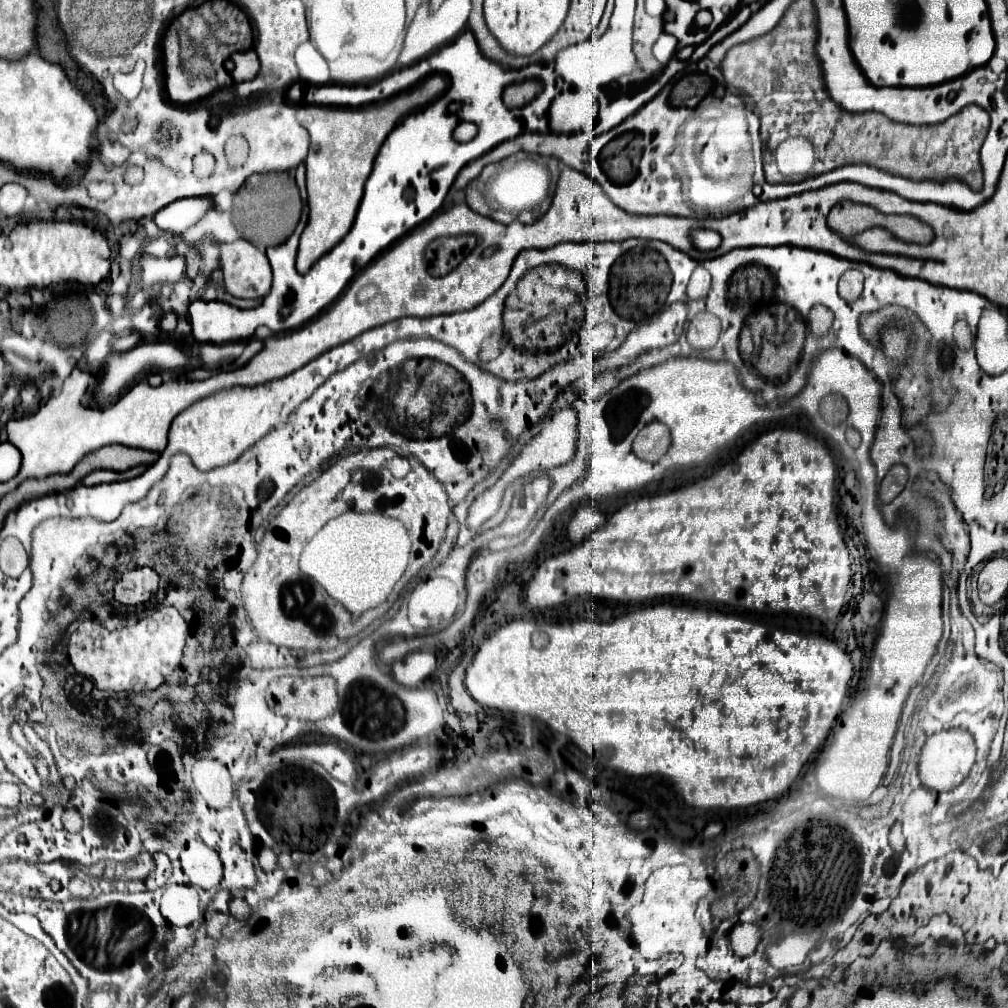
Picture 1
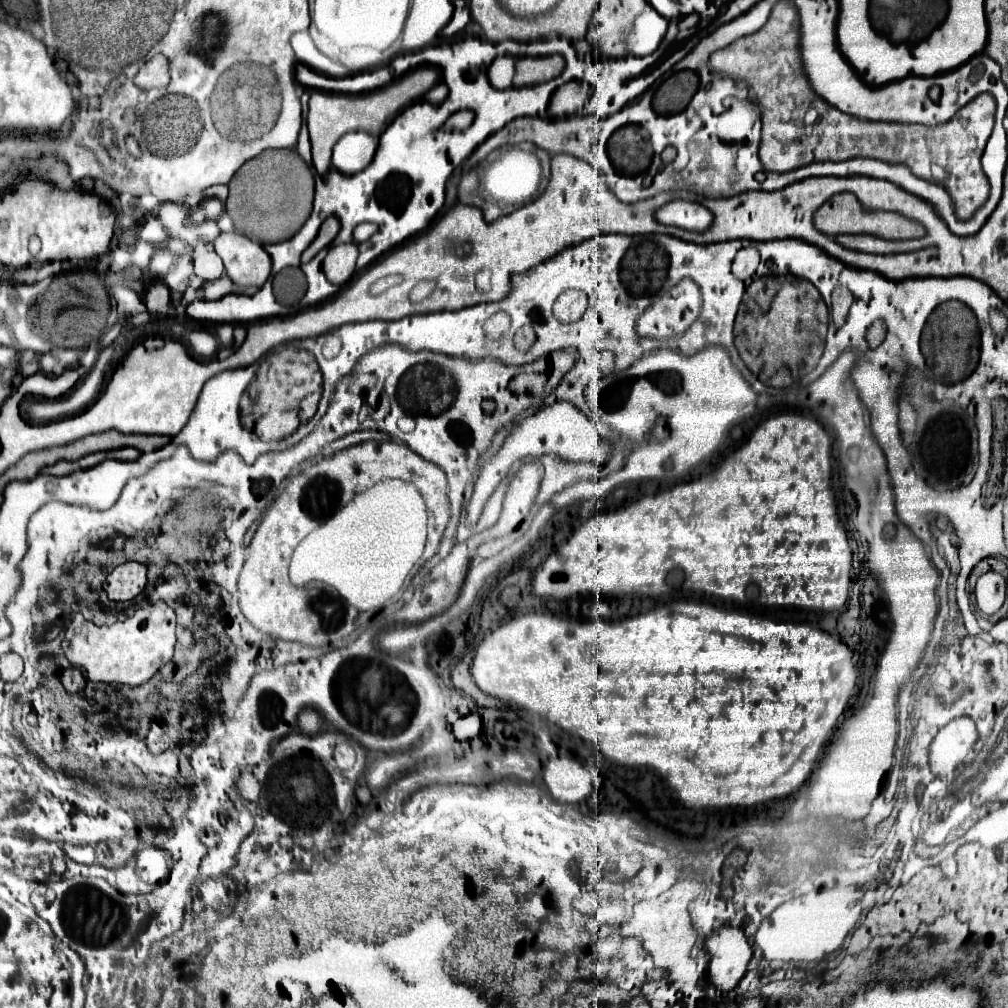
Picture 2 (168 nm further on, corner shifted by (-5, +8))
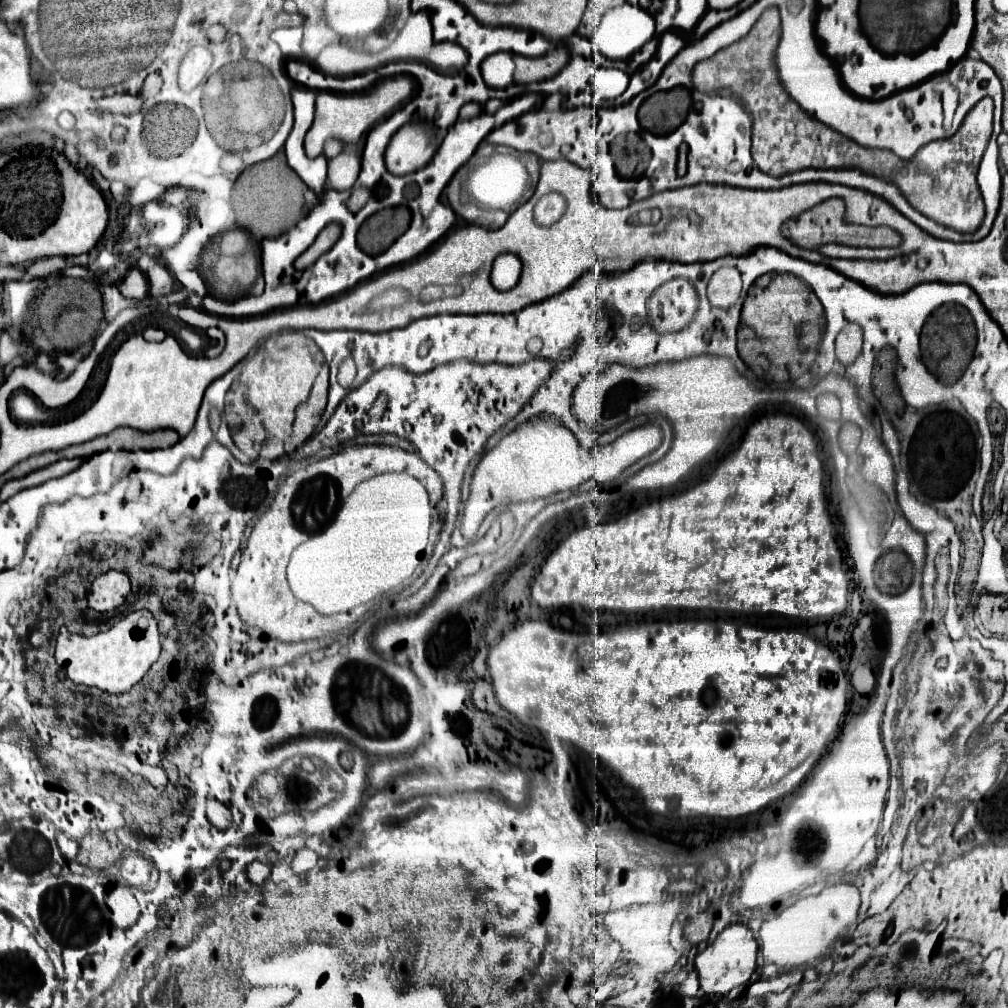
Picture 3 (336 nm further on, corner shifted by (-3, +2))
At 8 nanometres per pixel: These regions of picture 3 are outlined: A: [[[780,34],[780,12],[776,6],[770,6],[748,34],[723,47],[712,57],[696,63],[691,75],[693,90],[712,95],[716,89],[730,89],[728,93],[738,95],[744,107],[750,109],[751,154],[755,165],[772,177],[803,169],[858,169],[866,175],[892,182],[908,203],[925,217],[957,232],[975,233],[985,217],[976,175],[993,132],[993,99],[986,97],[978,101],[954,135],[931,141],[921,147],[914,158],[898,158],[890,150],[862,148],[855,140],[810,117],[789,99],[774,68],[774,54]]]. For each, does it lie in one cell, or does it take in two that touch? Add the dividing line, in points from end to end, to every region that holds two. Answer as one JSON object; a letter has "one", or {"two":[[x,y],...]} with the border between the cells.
{"A":"one"}

